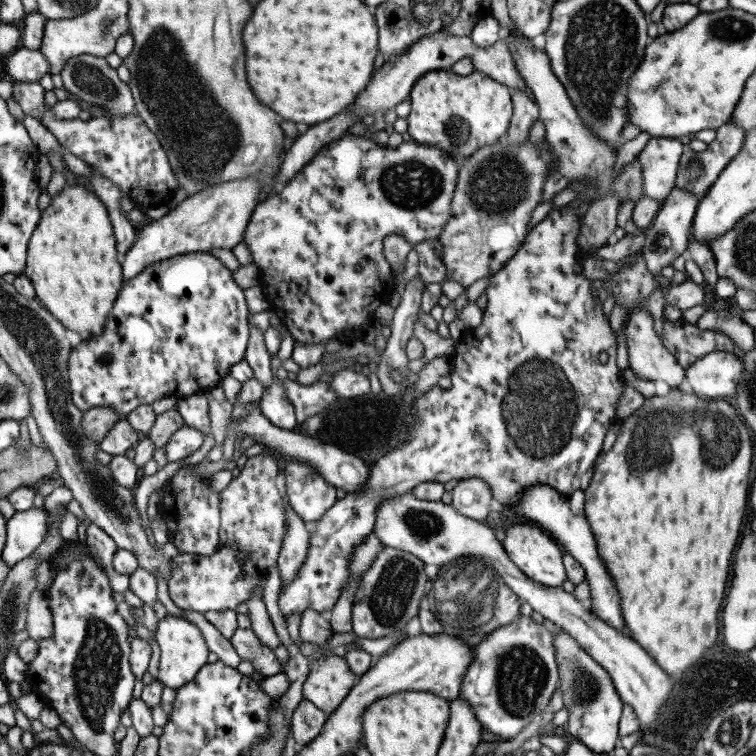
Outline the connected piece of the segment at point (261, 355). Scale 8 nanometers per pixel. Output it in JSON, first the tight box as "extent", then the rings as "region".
{"extent":[244,324,272,393],"region":[[[248,324],[249,334],[246,342],[244,360],[253,370],[254,378],[261,382],[263,393],[271,382],[272,372],[270,371],[270,355],[266,352],[263,340],[263,332],[255,326]]]}

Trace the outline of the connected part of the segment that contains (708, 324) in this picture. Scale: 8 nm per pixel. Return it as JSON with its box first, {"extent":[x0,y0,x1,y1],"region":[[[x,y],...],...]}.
{"extent":[695,307,754,350],"region":[[[733,307],[727,310],[703,312],[695,323],[699,330],[713,330],[727,335],[739,348],[739,350],[751,350],[754,348],[754,330],[750,328]]]}

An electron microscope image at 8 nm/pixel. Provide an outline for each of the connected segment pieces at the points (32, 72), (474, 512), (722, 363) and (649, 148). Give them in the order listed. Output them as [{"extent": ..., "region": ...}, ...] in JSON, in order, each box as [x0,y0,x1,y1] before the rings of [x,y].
[{"extent":[2,47,49,83],"region":[[[19,47],[2,60],[2,70],[6,78],[14,82],[37,83],[44,74],[49,73],[49,63],[38,50]]]},{"extent":[450,477,492,522],"region":[[[475,477],[458,480],[450,492],[450,505],[459,514],[481,522],[489,512],[492,494],[484,480]]]},{"extent":[684,351,744,400],"region":[[[712,351],[684,370],[689,389],[697,396],[731,400],[736,393],[744,366],[735,354]]]},{"extent":[635,138,682,203],"region":[[[650,138],[635,157],[642,174],[642,196],[660,203],[675,187],[675,177],[682,155],[679,139]]]}]

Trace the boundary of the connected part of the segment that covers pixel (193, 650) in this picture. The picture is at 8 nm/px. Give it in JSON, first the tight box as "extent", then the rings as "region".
{"extent":[154,614,208,689],"region":[[[167,614],[158,621],[154,631],[155,642],[160,652],[157,680],[167,688],[178,689],[189,682],[195,673],[207,663],[208,648],[200,630],[187,619]]]}

